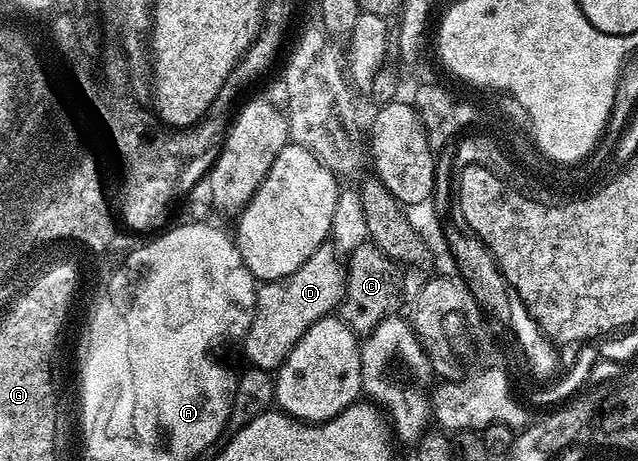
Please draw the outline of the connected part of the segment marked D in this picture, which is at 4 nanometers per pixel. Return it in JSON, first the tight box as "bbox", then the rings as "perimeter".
{"bbox":[240,244,346,371],"perimeter":[[[324,244],[316,252],[312,252],[312,256],[308,256],[308,260],[304,260],[304,264],[300,264],[300,268],[296,268],[296,272],[275,282],[262,282],[258,286],[252,324],[246,329],[240,342],[247,360],[250,361],[247,363],[255,370],[277,371],[278,367],[282,365],[282,361],[290,355],[292,348],[300,340],[300,336],[304,336],[304,332],[308,332],[308,328],[312,328],[312,324],[316,324],[316,320],[331,317],[341,307],[342,297],[345,294],[346,267],[333,245],[330,244]]]}

